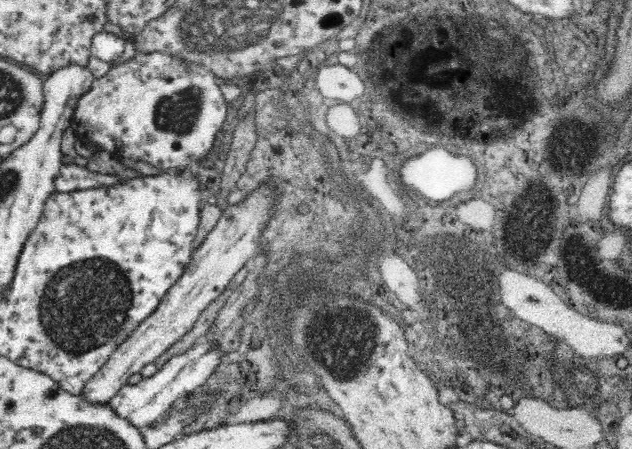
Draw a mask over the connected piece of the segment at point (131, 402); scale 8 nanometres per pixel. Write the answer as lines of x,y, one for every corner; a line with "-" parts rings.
203,338
197,344
193,344
187,352
173,356
169,362
163,364
161,370
157,370
155,376
151,378
143,378
139,384
135,386
123,386
113,398
111,398
111,406
113,410
117,410
117,414
121,414
123,418
127,418
129,422
133,422
133,426
137,428
147,428
153,422
157,422
157,418
161,418
167,408
181,396
189,394
189,392
197,392
199,388
203,388
207,384
207,380
215,374
215,370
219,368
221,356
225,356
225,352
219,346
219,340
213,338

